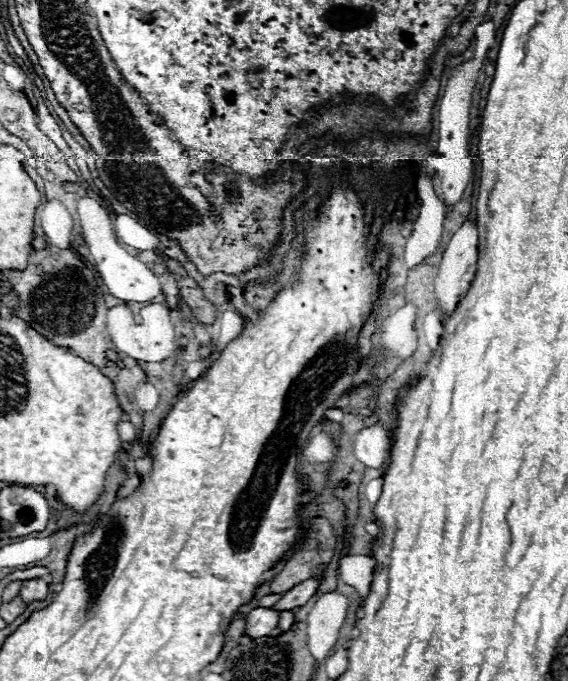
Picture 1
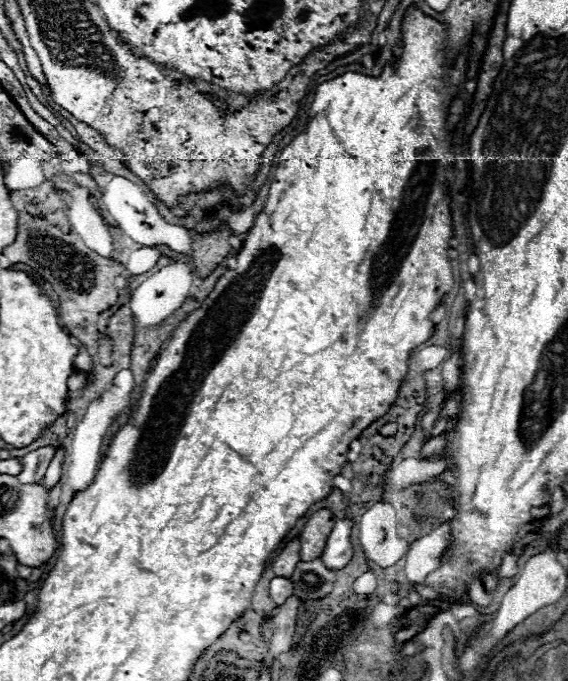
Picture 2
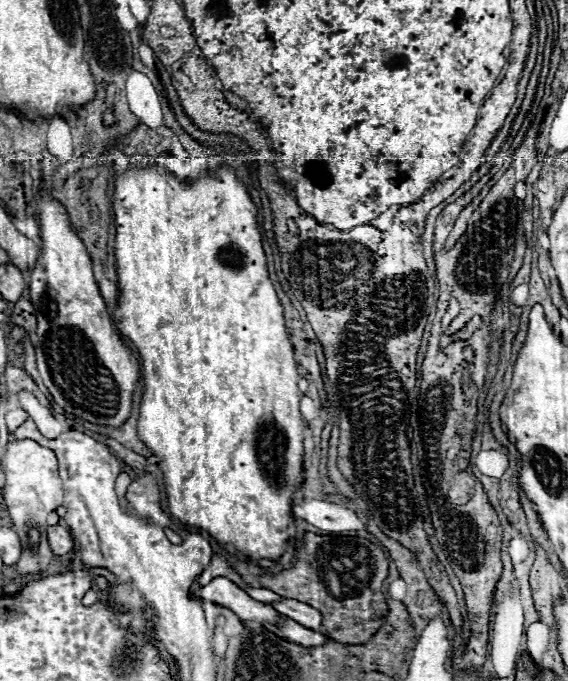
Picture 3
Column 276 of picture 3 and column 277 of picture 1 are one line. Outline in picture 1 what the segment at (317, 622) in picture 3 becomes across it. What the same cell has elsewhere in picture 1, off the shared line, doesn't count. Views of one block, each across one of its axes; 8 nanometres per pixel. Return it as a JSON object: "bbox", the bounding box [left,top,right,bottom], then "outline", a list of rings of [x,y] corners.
{"bbox":[272,578,320,612],"outline":[[[310,578],[310,580],[302,582],[302,584],[296,584],[292,590],[288,590],[288,592],[272,606],[272,610],[284,612],[284,610],[294,610],[294,608],[298,608],[298,606],[304,606],[304,604],[316,594],[318,586],[320,586],[320,582],[314,580],[314,578]]]}

